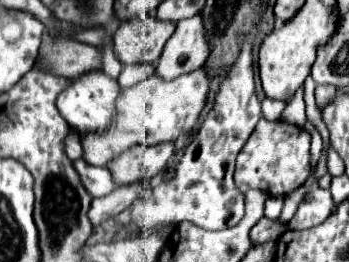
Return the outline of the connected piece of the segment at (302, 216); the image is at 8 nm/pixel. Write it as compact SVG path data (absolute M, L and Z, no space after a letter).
M319 186L311 188L301 200L295 216L289 220L289 230L305 230L321 224L333 212L333 198L329 190Z

